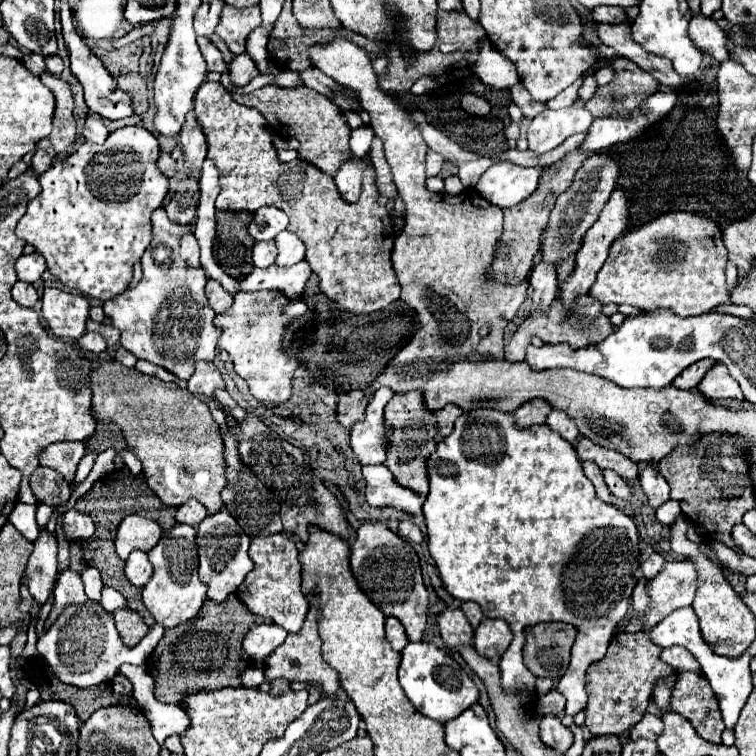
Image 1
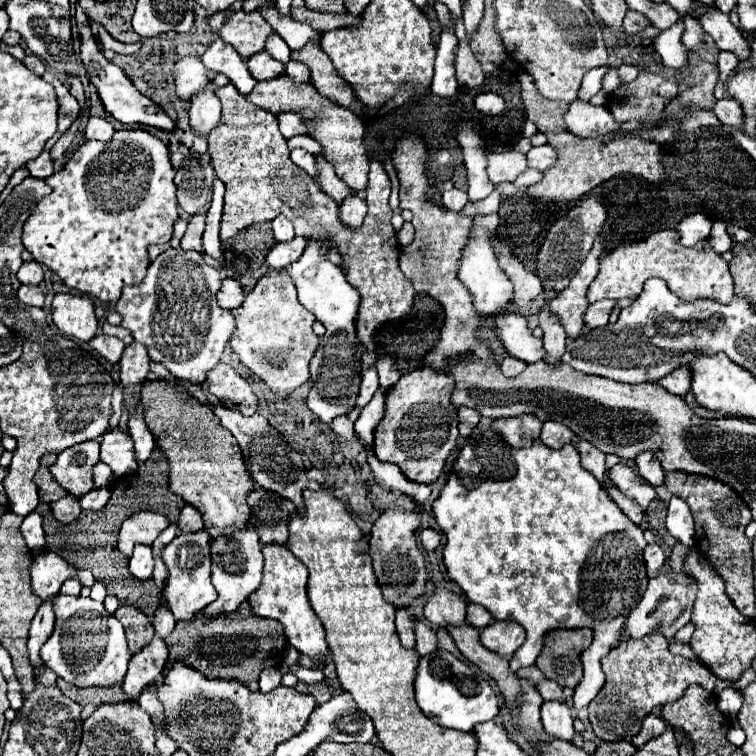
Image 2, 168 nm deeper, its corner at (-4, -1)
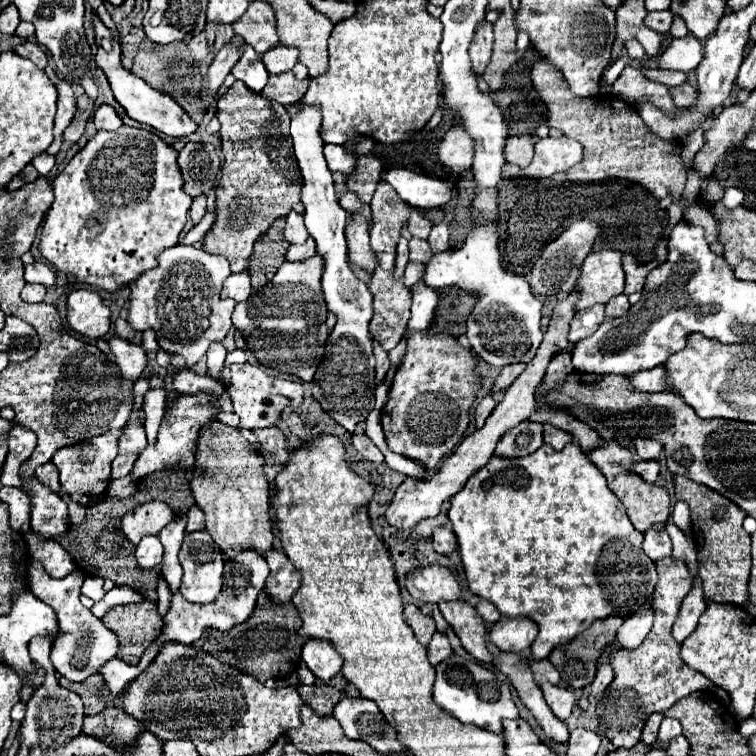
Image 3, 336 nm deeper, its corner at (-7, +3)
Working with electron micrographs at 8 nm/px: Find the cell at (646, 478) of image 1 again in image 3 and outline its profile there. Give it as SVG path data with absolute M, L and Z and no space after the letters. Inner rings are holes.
M639 438L639 440L635 440L635 450L641 460L659 460L663 446L657 440Z

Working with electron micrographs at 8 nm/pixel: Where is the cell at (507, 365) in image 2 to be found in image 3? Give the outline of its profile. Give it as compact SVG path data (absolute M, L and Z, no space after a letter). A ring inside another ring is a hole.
M509 364L509 366L505 366L505 368L501 370L501 374L495 378L495 386L493 386L495 394L505 392L505 390L515 382L515 378L517 378L523 370L525 370L525 364Z

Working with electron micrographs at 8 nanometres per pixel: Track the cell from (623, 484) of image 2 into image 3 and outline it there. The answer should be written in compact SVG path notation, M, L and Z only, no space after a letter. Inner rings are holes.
M643 460L643 462L635 462L633 466L635 472L639 472L639 476L645 480L645 482L655 482L657 476L659 476L659 460Z

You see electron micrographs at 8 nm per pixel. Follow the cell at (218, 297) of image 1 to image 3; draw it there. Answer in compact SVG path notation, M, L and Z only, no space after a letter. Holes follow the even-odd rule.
M241 272L241 274L231 274L225 284L223 284L223 290L221 290L221 296L223 298L233 298L235 302L243 302L251 296L251 280L249 280L249 274L247 272Z

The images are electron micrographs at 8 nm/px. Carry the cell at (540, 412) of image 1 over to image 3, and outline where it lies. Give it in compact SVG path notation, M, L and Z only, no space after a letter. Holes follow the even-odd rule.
M525 420L503 434L503 438L497 442L495 456L521 458L533 454L541 446L543 446L543 424Z

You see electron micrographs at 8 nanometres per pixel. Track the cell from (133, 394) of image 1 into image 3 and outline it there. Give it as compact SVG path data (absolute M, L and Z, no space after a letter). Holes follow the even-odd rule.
M215 422L199 436L197 470L191 480L191 490L197 506L205 512L207 532L233 560L239 552L251 548L261 556L273 550L273 526L269 514L269 482L263 472L263 458L241 434L241 430Z

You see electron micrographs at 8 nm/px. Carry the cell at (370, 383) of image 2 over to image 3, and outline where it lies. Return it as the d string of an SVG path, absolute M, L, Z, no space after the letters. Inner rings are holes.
M375 344L375 358L377 358L377 382L383 382L383 376L387 376L391 362L387 350L383 350L379 344Z

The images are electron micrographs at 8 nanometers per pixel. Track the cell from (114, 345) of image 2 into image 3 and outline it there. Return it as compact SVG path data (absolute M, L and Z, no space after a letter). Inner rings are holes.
M117 336L109 340L109 346L117 358L117 366L121 368L121 376L135 382L147 366L147 352L141 346L131 344L129 340L121 340Z

